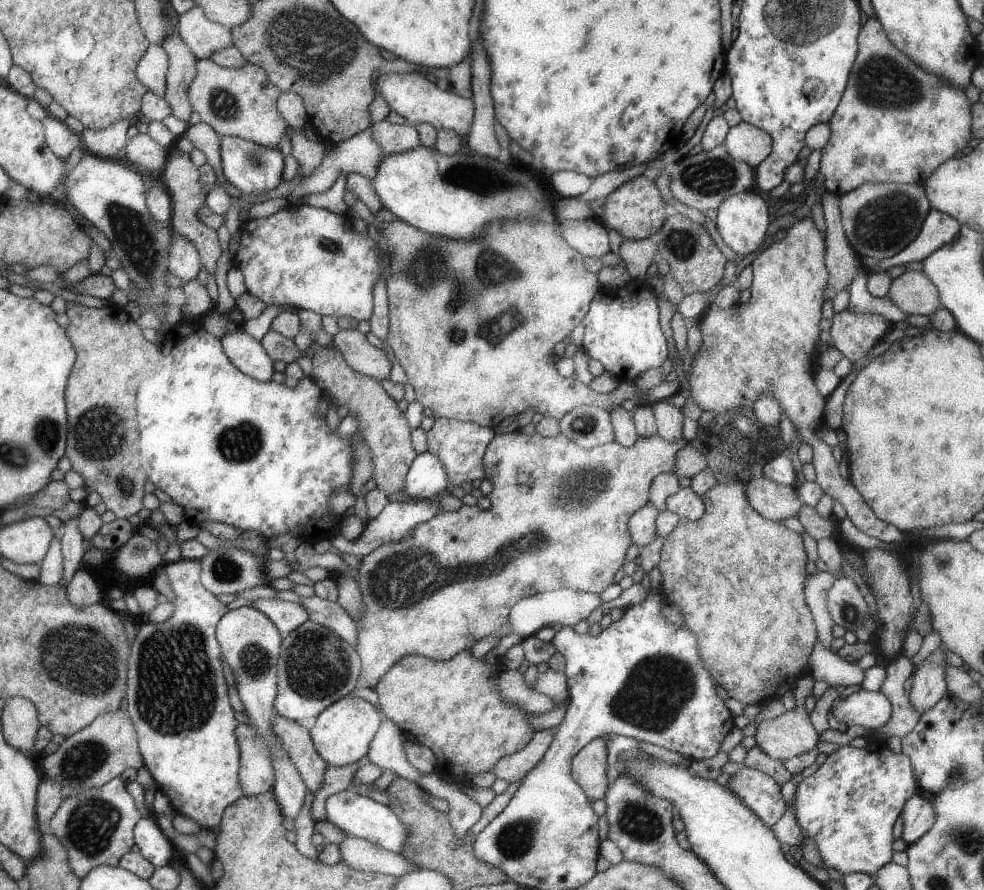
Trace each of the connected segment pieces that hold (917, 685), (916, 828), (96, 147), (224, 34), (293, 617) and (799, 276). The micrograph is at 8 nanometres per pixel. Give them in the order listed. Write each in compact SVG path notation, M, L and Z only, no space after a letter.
M944 647L936 649L922 663L922 666L915 667L912 675L912 688L910 688L909 699L918 712L925 713L931 709L948 691L945 679L945 666L948 665L944 660Z
M916 793L905 804L905 811L902 812L903 833L901 838L908 845L916 843L921 836L924 836L937 822L936 809L932 804L922 798L920 793Z
M124 119L116 121L113 125L102 130L94 130L86 128L83 140L88 148L96 155L108 158L118 158L118 152L127 148L130 139L128 138L128 130L132 122Z
M194 5L180 13L177 20L179 35L198 59L209 58L233 43L233 34L226 25L211 21L201 6Z
M258 599L250 607L263 612L285 637L292 629L309 620L308 611L300 604L282 599Z
M805 217L803 219L797 220L791 227L787 228L786 236L780 240L780 242L776 242L771 244L770 247L766 248L766 250L760 252L759 256L756 257L755 260L750 262L753 268L753 281L750 287L751 290L751 298L746 303L738 303L730 306L727 309L720 309L715 304L711 304L705 312L703 316L698 322L699 328L701 329L701 336L703 343L708 346L706 349L702 349L701 353L696 354L693 358L692 373L687 377L689 381L690 396L694 399L694 402L703 411L714 411L719 413L725 413L728 411L733 411L734 409L745 409L745 408L753 408L753 404L757 402L760 396L764 395L765 392L770 392L771 395L778 401L780 405L781 411L788 416L788 418L793 422L800 438L802 438L802 442L808 443L812 445L813 448L813 459L812 463L815 466L815 471L817 474L818 484L823 488L823 491L830 495L834 500L840 500L842 506L845 508L847 515L851 518L852 522L864 532L864 534L868 534L868 536L878 538L878 540L882 540L882 542L886 542L886 544L894 544L899 545L905 538L905 533L901 531L901 529L896 528L896 526L888 524L886 521L880 520L875 514L873 509L870 508L869 503L864 499L861 495L861 492L858 492L858 489L852 484L852 482L845 480L840 475L840 470L838 469L838 462L834 459L832 455L832 448L824 443L822 439L818 437L816 430L818 430L818 426L820 426L820 420L822 420L822 414L825 414L825 406L826 399L822 398L822 395L816 389L816 384L814 383L814 378L812 378L812 374L810 374L810 368L812 368L812 354L814 354L814 350L816 350L816 342L820 341L820 328L818 328L818 324L820 324L820 320L822 320L822 304L824 304L824 293L825 288L828 287L829 280L829 269L828 265L824 264L824 254L828 254L828 246L824 246L824 236L818 232L818 228L814 226L814 222L812 222L812 217Z

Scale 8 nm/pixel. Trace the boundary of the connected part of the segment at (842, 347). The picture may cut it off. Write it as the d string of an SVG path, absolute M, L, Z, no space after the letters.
M849 308L835 313L832 319L831 345L836 346L852 363L864 358L870 348L888 334L886 330L890 326L882 317L853 313Z

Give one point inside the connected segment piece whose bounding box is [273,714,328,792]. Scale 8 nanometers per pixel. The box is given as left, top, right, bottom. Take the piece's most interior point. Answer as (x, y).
(297, 741)

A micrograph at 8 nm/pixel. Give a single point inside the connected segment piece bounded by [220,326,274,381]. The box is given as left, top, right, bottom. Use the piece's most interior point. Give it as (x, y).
(248, 354)

